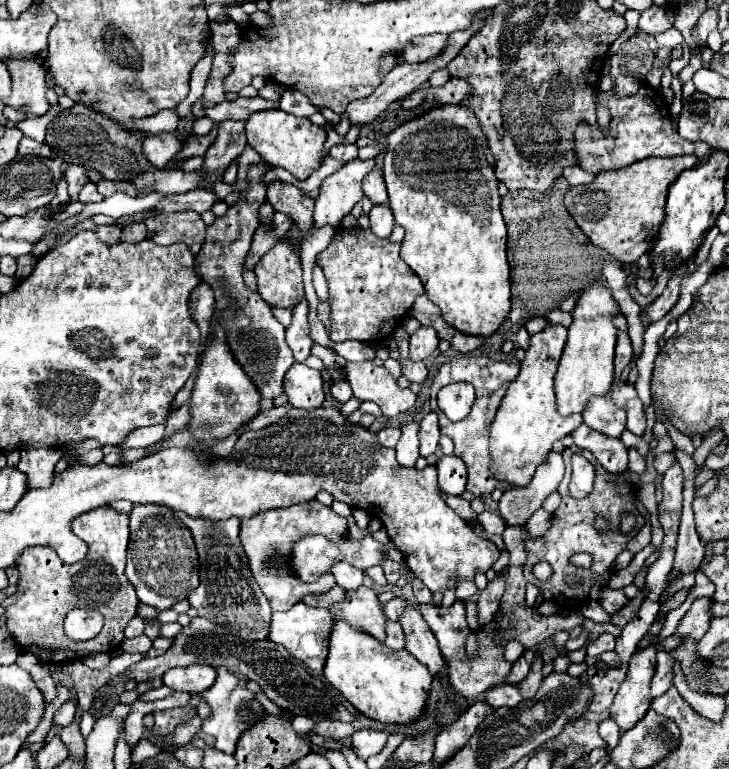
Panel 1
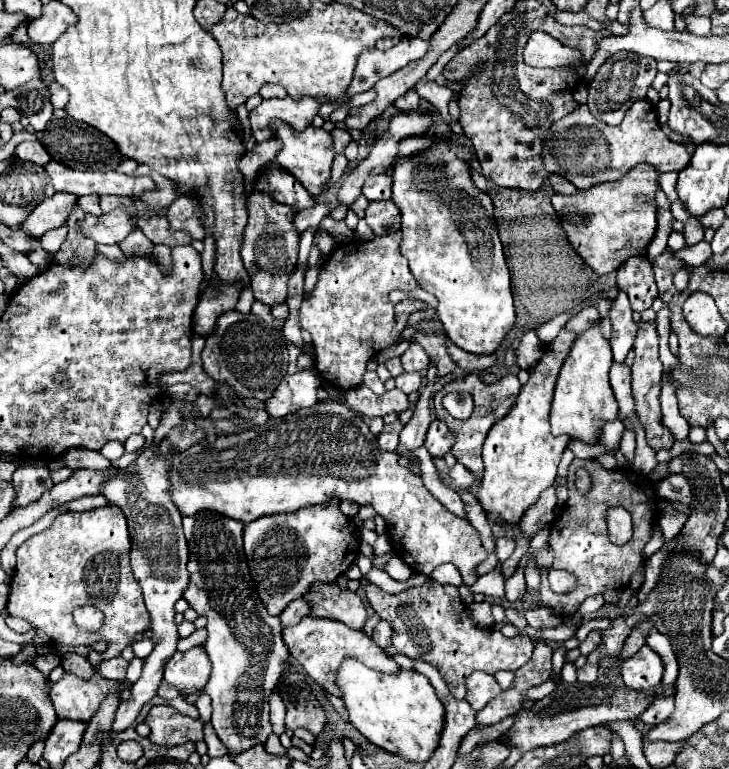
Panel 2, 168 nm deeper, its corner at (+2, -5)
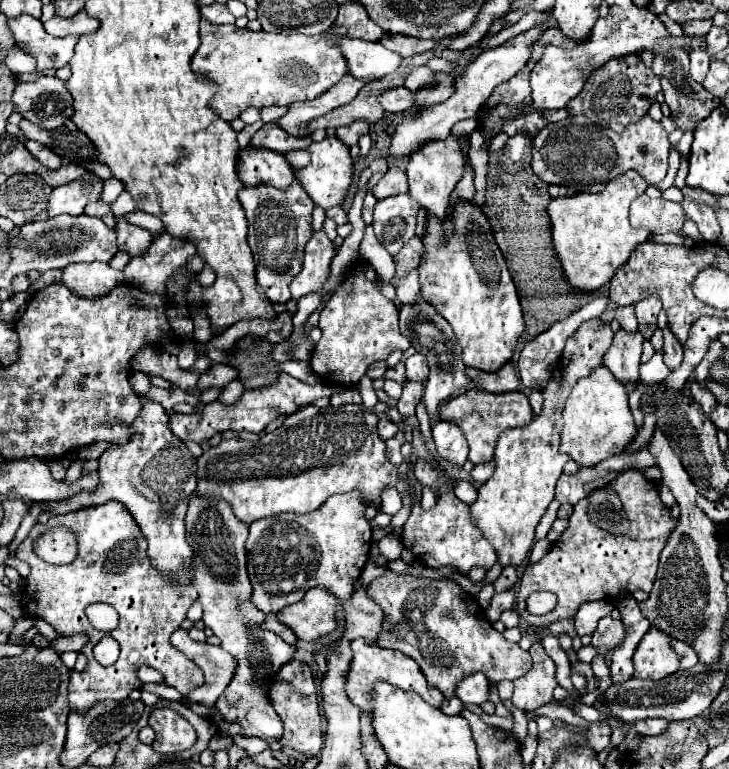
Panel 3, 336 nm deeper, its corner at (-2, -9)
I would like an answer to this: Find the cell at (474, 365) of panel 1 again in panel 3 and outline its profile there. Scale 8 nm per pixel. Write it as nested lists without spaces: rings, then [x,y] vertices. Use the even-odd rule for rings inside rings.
[[[470,389],[464,395],[458,395],[456,399],[446,401],[438,413],[440,413],[440,419],[450,421],[462,429],[462,433],[470,445],[470,461],[474,465],[486,463],[494,457],[494,447],[496,447],[496,441],[502,431],[514,429],[514,427],[524,427],[534,417],[526,393],[516,391],[516,393],[494,395],[494,393],[486,393],[482,389]]]

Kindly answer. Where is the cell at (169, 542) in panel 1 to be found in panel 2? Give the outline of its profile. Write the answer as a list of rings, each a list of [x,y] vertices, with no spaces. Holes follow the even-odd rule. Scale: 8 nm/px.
[[[156,447],[144,449],[142,455],[132,463],[130,469],[124,469],[116,473],[108,483],[102,487],[102,495],[118,505],[128,521],[130,539],[132,539],[132,551],[130,551],[130,565],[134,571],[134,579],[140,583],[144,593],[144,603],[150,613],[150,635],[156,641],[154,651],[144,659],[142,677],[132,685],[130,699],[122,701],[114,713],[112,729],[102,737],[102,749],[106,749],[112,743],[112,737],[124,729],[128,729],[134,719],[138,717],[144,703],[148,703],[162,681],[164,665],[168,663],[168,657],[176,653],[178,643],[178,629],[174,623],[174,603],[182,597],[184,589],[188,587],[190,573],[186,569],[188,563],[188,545],[182,533],[182,515],[172,505],[168,497],[170,481],[166,475],[166,461],[168,457],[154,457]]]

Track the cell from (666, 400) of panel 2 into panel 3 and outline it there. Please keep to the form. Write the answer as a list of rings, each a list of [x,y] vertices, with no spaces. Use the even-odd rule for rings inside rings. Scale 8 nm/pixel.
[[[666,327],[662,331],[664,331],[664,363],[670,369],[676,369],[682,363],[682,343],[676,341],[676,335]]]

